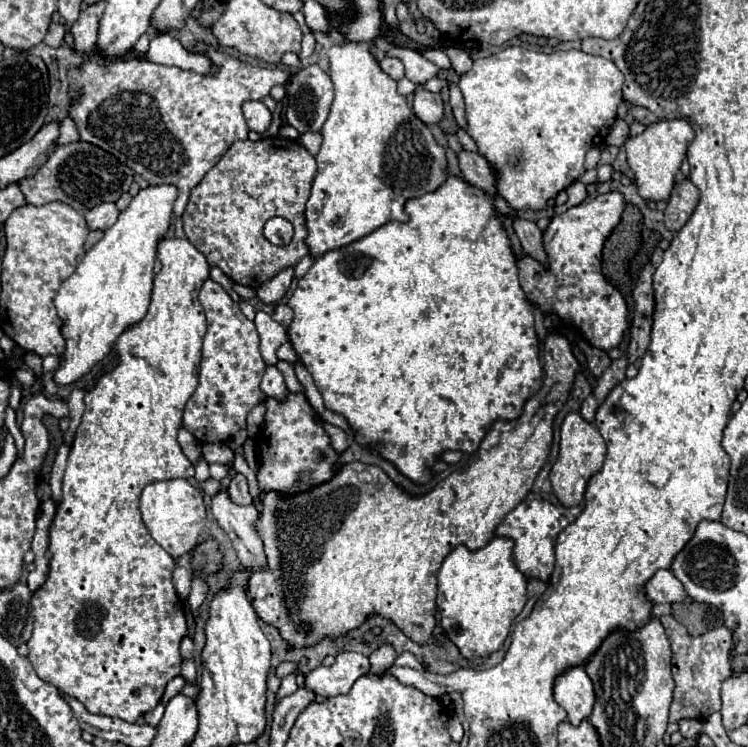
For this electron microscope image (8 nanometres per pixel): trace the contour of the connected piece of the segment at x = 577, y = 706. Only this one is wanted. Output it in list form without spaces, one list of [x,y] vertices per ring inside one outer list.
[[[569,668],[555,682],[555,702],[565,708],[573,726],[591,716],[595,704],[593,682],[583,668]]]

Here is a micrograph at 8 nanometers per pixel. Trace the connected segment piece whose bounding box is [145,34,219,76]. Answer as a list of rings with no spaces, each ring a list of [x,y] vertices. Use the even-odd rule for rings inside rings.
[[[161,34],[161,36],[153,36],[149,42],[149,48],[145,52],[145,58],[157,64],[165,64],[165,66],[177,66],[183,70],[191,70],[197,74],[217,74],[219,66],[215,62],[211,62],[211,58],[203,56],[203,54],[191,54],[187,52],[181,42],[177,38],[173,38],[171,34]]]

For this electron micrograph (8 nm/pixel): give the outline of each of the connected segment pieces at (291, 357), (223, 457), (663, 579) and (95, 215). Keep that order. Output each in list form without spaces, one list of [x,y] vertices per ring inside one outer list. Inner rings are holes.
[[[285,342],[279,350],[277,350],[277,358],[281,358],[281,360],[289,360],[289,362],[299,362],[299,356],[297,356],[297,352],[293,350],[293,346],[291,346],[291,342]]]
[[[205,444],[203,446],[203,452],[201,452],[201,458],[207,462],[207,464],[213,464],[213,462],[219,462],[219,464],[229,464],[233,462],[233,452],[229,450],[227,444]]]
[[[657,570],[655,576],[647,582],[645,590],[647,590],[647,596],[651,598],[651,602],[655,602],[655,604],[681,602],[687,596],[683,584],[673,576],[671,570]]]
[[[101,202],[85,214],[85,220],[91,230],[95,230],[95,228],[107,230],[107,228],[111,228],[111,224],[115,224],[117,216],[119,216],[119,210],[113,202]]]

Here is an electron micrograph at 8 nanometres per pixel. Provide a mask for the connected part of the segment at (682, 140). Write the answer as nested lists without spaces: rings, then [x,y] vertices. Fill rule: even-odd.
[[[685,118],[653,122],[639,136],[627,138],[625,142],[627,162],[629,162],[631,170],[635,172],[637,190],[645,200],[659,202],[659,200],[669,198],[669,194],[673,190],[673,184],[675,184],[675,176],[677,176],[679,166],[685,158],[687,146],[693,138],[695,138],[695,132],[693,132],[691,124]]]

